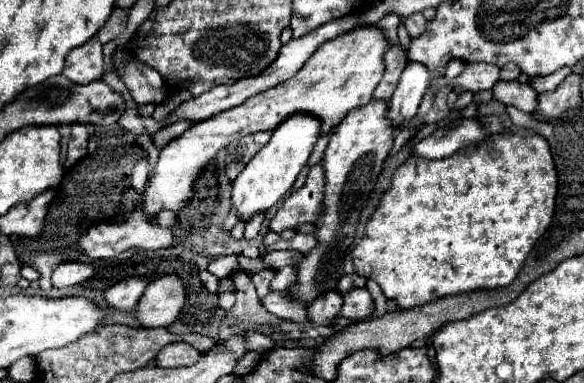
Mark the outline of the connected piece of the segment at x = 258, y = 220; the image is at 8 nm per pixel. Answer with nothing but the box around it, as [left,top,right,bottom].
[244,214,265,240]

